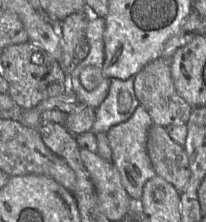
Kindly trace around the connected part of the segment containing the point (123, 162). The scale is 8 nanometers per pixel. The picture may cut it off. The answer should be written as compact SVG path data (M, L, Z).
M140 104L128 120L112 126L107 132L112 149L112 162L120 173L128 195L137 201L141 201L146 182L157 175L147 152L147 133L152 124L151 116Z

